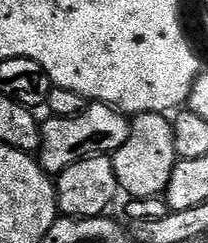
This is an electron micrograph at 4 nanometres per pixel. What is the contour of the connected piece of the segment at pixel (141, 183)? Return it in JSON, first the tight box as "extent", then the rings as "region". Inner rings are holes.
{"extent":[112,113,177,199],"region":[[[166,113],[137,114],[130,119],[131,131],[129,140],[117,148],[112,157],[119,190],[127,193],[128,199],[158,198],[166,195],[169,176],[173,176],[173,168],[177,161],[173,148],[172,119]]]}

